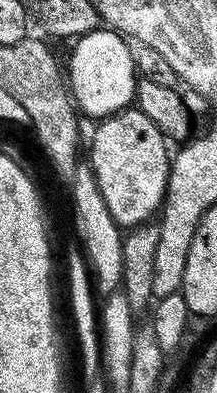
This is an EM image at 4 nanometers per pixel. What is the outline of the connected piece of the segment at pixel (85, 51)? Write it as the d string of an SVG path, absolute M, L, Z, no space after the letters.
M98 29L87 32L73 45L69 67L67 63L67 86L76 110L82 116L90 115L93 121L100 121L105 116L114 115L116 111L123 111L130 106L137 94L138 81L130 44L112 29Z

